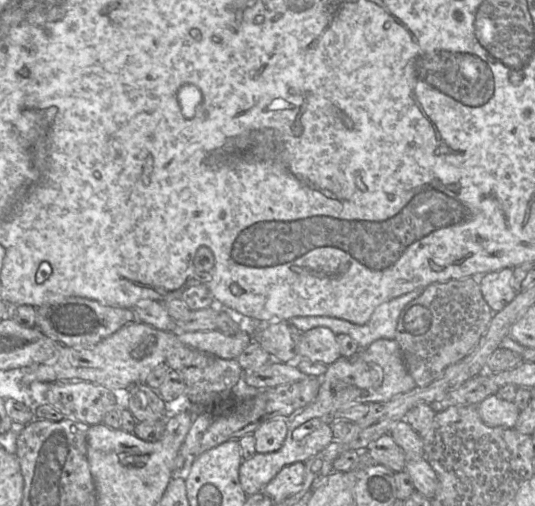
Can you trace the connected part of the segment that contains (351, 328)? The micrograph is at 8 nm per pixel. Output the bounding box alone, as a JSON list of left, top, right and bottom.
[289,288,424,348]

